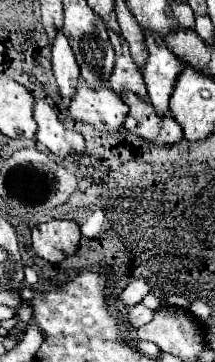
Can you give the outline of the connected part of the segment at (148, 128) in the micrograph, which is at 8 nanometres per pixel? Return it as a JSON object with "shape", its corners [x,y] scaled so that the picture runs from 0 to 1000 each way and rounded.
{"shape":[[[567,257],[577,285],[605,296],[605,312],[586,323],[577,351],[623,367],[633,378],[716,395],[716,401],[809,401],[828,390],[847,390],[847,362],[781,362],[772,351],[753,351],[753,329],[726,318],[726,307],[707,301],[698,285],[660,279],[651,268],[633,268],[623,257]]]}

